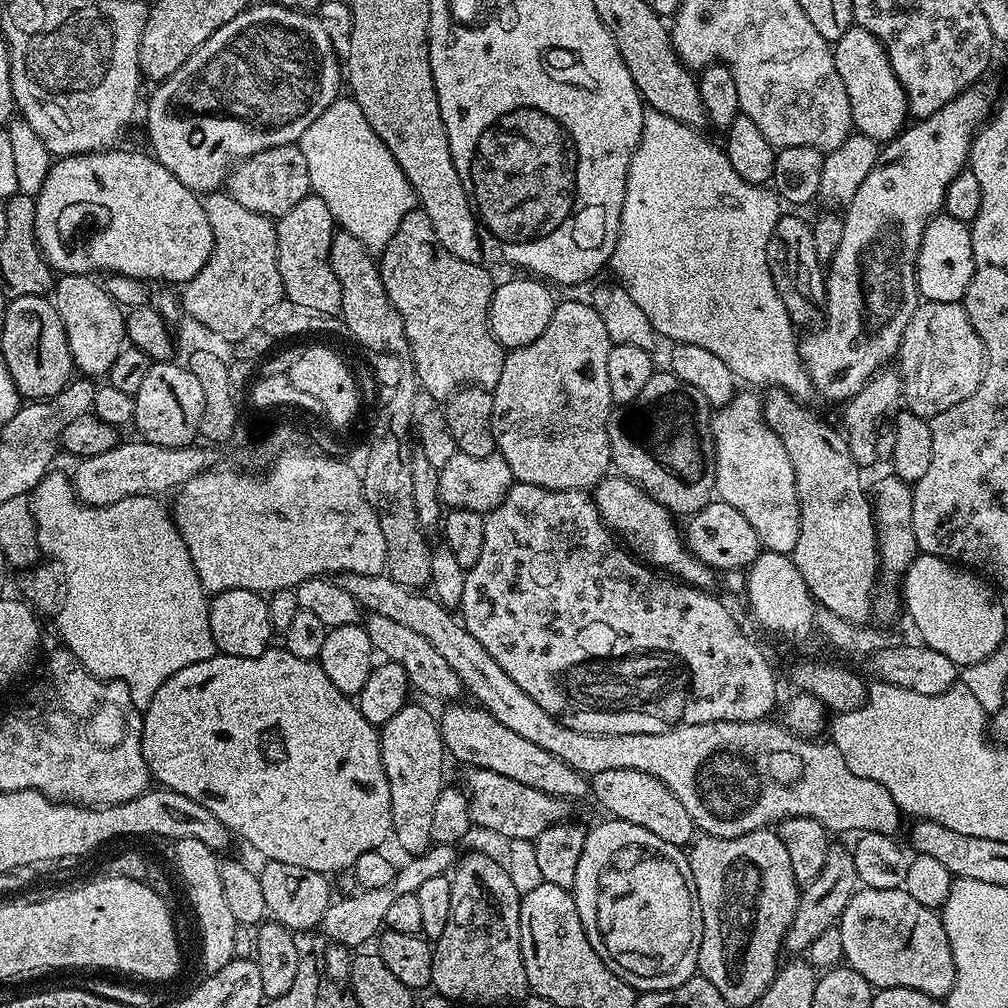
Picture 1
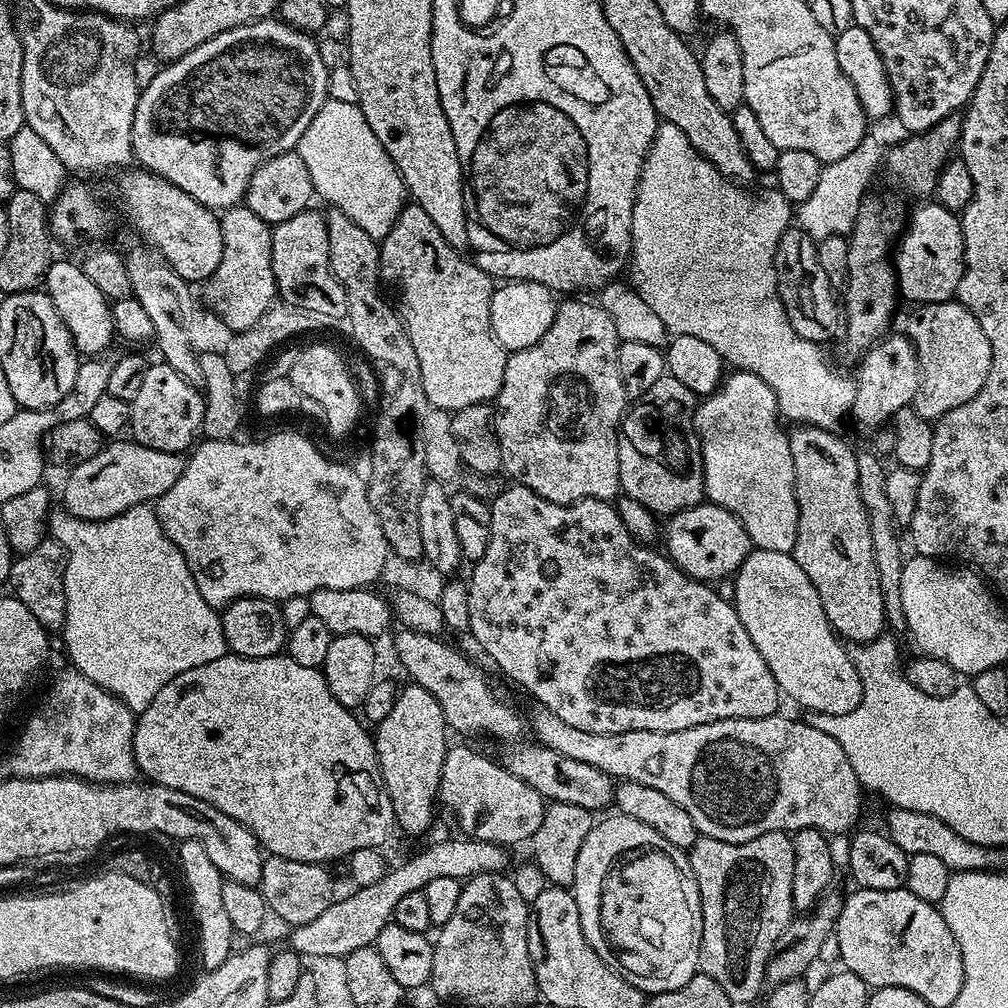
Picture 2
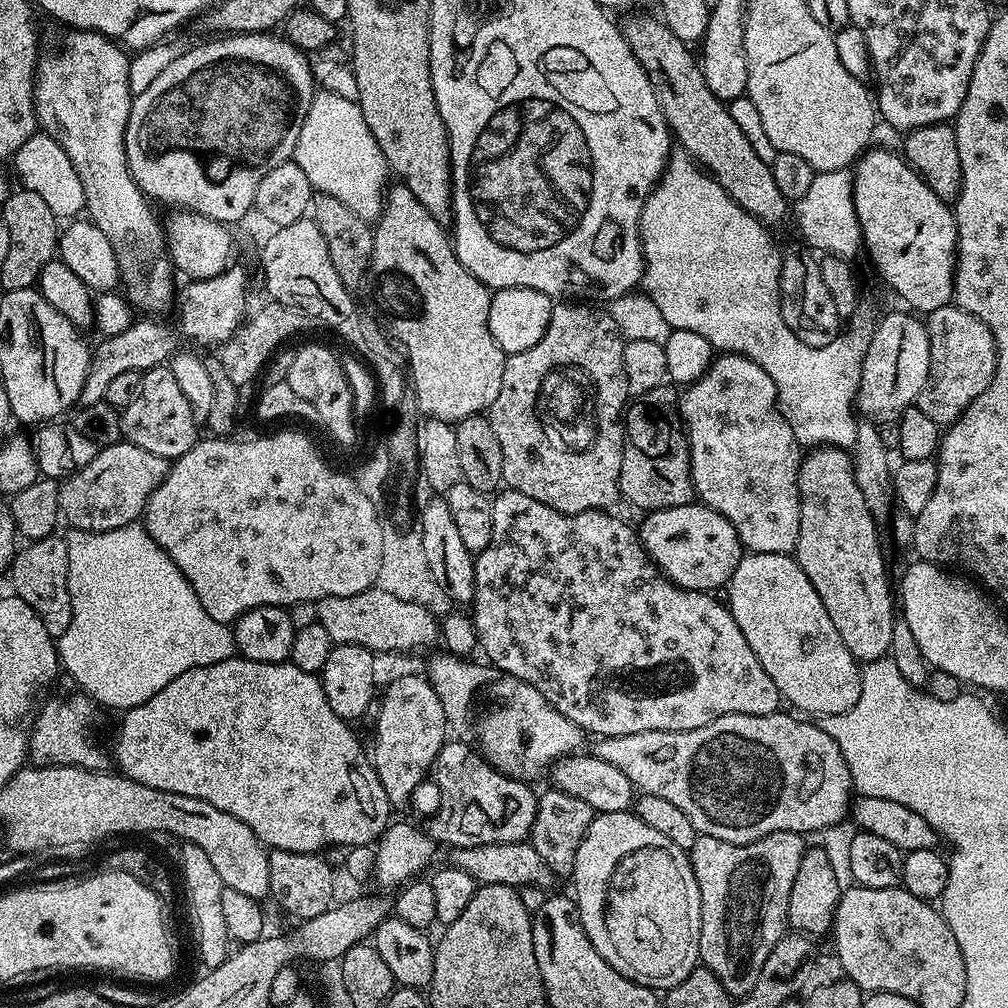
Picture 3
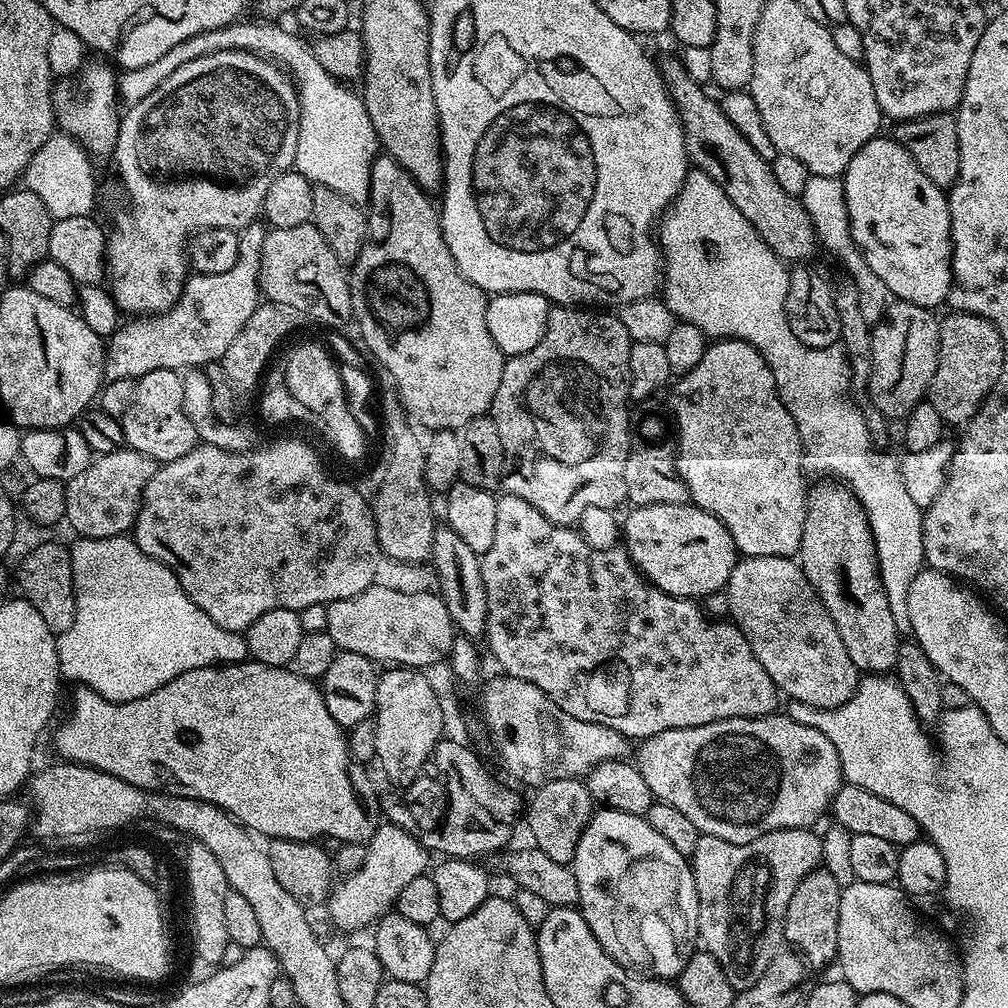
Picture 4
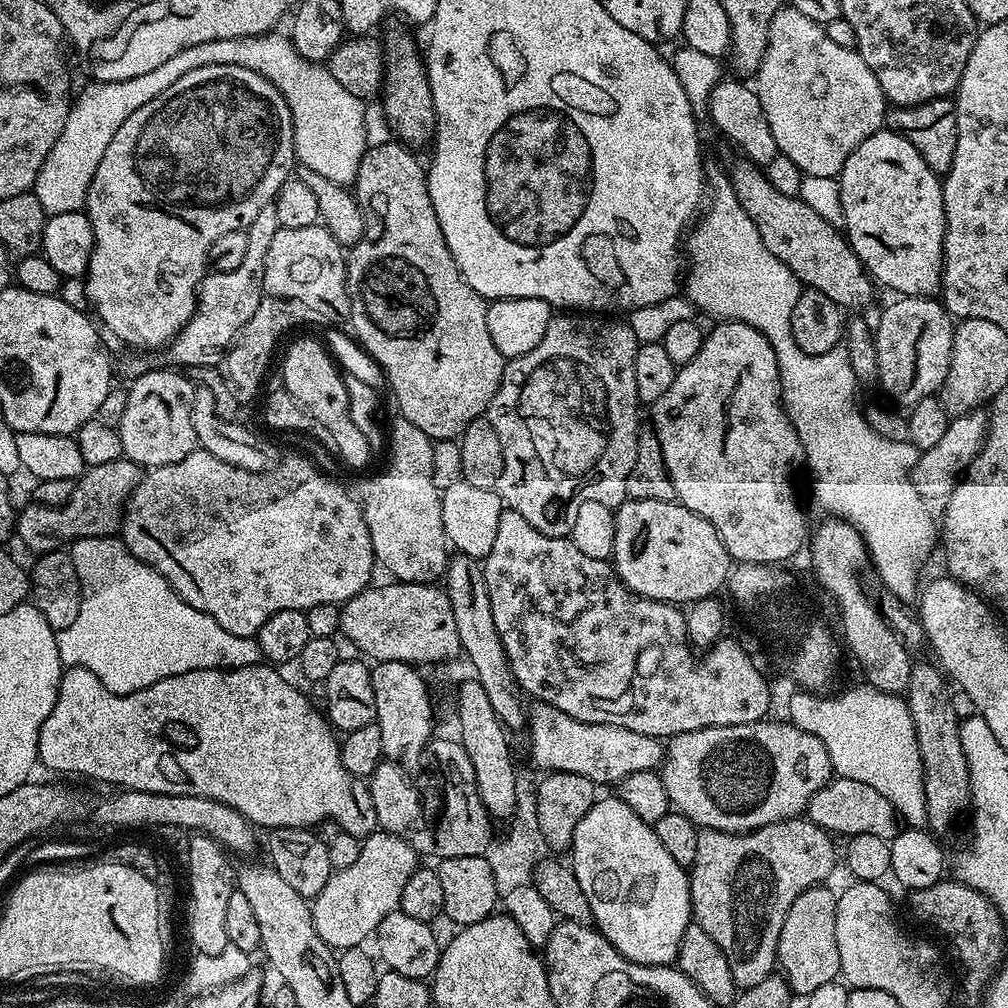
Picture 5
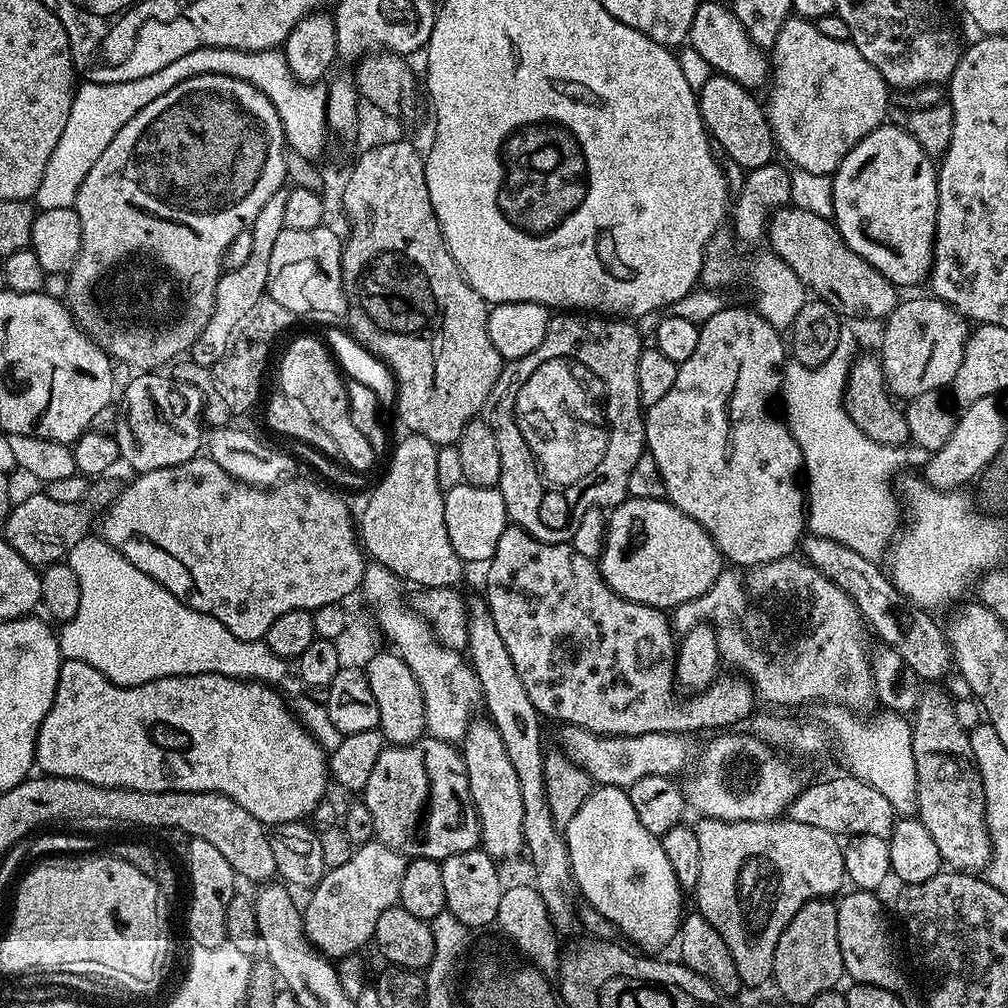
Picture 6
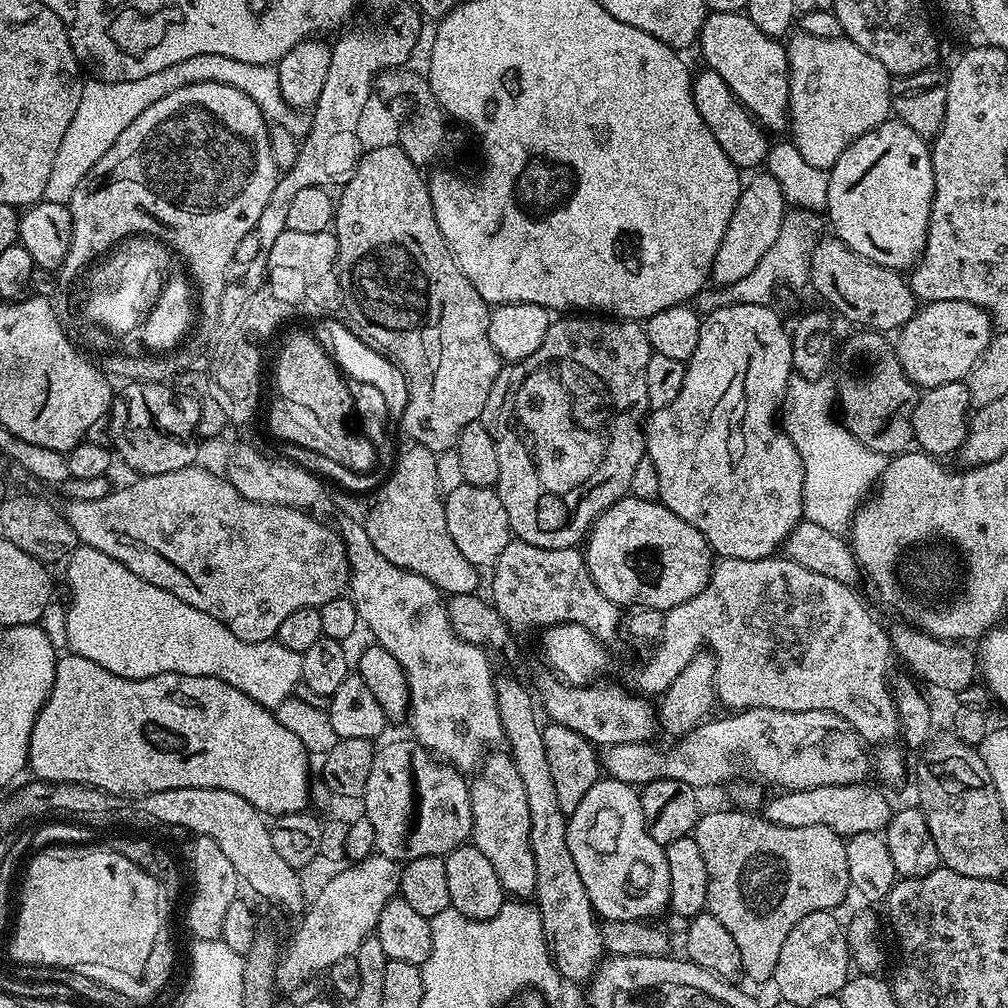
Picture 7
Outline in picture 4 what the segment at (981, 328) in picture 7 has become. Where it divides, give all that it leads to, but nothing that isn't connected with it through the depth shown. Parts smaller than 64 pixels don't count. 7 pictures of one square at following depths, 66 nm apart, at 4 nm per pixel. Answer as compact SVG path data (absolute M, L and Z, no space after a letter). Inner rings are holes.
M893 299L884 317L871 329L872 373L868 398L889 421L900 422L915 404L925 399L938 366L940 320L933 309Z

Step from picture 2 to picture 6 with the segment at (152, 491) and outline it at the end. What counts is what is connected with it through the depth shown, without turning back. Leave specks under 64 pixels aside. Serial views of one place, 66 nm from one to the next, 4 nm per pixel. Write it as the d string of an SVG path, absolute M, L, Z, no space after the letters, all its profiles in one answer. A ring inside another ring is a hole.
M43 491L36 492L33 496L26 497L25 500L19 500L17 499L9 507L8 517L2 522L2 528L4 528L2 539L10 546L14 546L14 550L18 550L18 554L22 554L22 558L26 558L28 564L47 566L53 562L63 561L68 552L74 550L74 546L78 546L78 542L82 542L85 536L89 535L88 523L91 522L92 516L88 513L87 503L54 502Z

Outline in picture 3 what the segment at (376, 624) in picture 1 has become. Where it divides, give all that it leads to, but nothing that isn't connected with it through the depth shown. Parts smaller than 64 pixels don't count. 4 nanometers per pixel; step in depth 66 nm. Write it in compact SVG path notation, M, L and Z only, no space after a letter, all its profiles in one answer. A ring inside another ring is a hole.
M441 651L441 656L432 656L428 660L426 679L434 686L438 694L438 702L442 702L442 710L448 719L451 735L463 744L468 744L480 753L493 768L515 780L533 782L540 775L547 773L557 760L581 751L586 739L583 728L579 728L573 720L566 718L552 703L546 699L530 682L518 678L509 672L501 672L495 666L471 664L468 658L453 656L451 652Z

